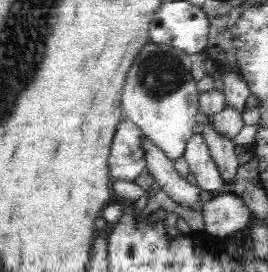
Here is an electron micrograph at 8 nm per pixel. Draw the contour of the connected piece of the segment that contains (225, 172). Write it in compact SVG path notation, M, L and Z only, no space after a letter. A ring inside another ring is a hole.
M210 122L207 123L207 127L203 133L204 140L206 140L208 148L210 148L209 152L212 156L212 161L216 164L220 176L222 176L223 187L230 186L228 193L232 193L234 196L241 198L241 195L235 195L235 177L240 164L234 152L235 145L233 141L215 133L210 126Z

